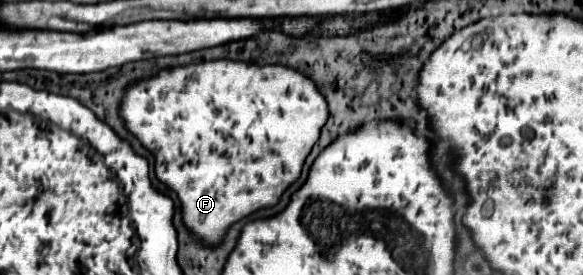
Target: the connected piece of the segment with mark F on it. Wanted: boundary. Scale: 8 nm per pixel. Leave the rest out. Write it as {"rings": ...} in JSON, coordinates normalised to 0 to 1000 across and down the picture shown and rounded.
{"rings":[[[388,215],[326,229],[316,244],[292,244],[292,251],[278,251],[278,265],[271,265],[264,280],[250,280],[250,295],[233,295],[230,309],[216,316],[216,338],[209,345],[209,382],[206,382],[202,411],[213,433],[213,462],[244,520],[244,535],[250,535],[264,564],[264,629],[268,629],[271,658],[278,658],[288,687],[295,687],[305,709],[309,760],[312,760],[312,811],[353,898],[381,884],[391,833],[405,804],[419,796],[453,753],[456,760],[470,753],[480,731],[484,702],[504,658],[511,658],[511,644],[518,629],[518,600],[521,600],[528,556],[535,549],[535,535],[542,527],[542,513],[549,505],[552,455],[563,440],[559,360],[552,353],[549,324],[539,309],[539,295],[532,280],[511,265],[508,251],[487,251],[487,236],[429,236],[422,222],[388,222]]]}

